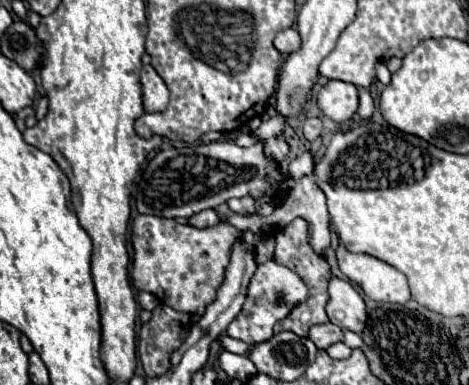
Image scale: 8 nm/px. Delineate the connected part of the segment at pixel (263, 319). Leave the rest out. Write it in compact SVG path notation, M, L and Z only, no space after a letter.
M273 259L267 261L267 263L261 263L257 267L255 275L251 277L251 283L249 283L249 289L247 289L247 297L245 297L245 303L243 303L241 311L229 323L229 327L227 327L225 333L229 337L245 341L249 345L267 341L273 335L273 325L277 321L285 319L291 313L291 309L297 303L305 301L307 297L309 297L307 285L301 281L301 277L297 273L293 273L291 269L287 269L283 265L277 265Z

